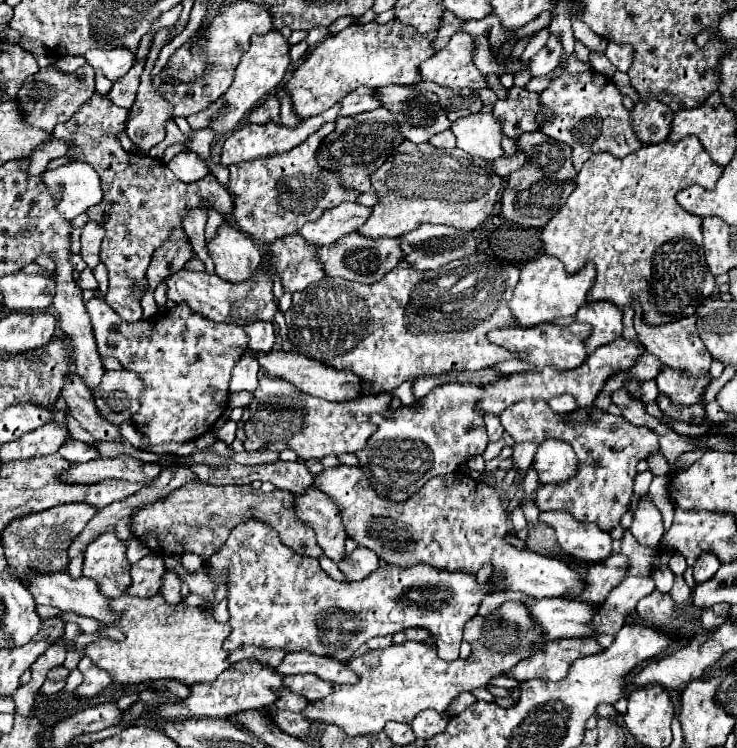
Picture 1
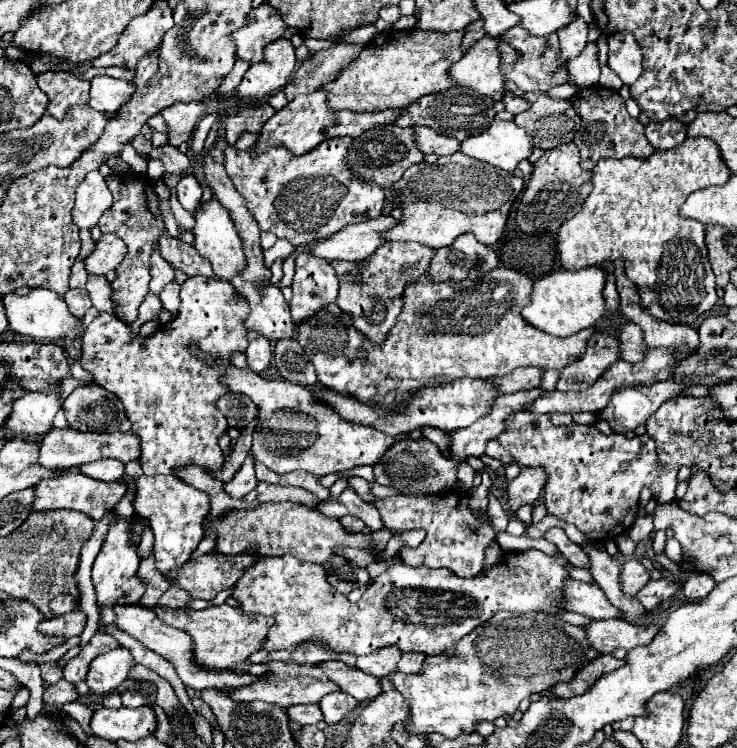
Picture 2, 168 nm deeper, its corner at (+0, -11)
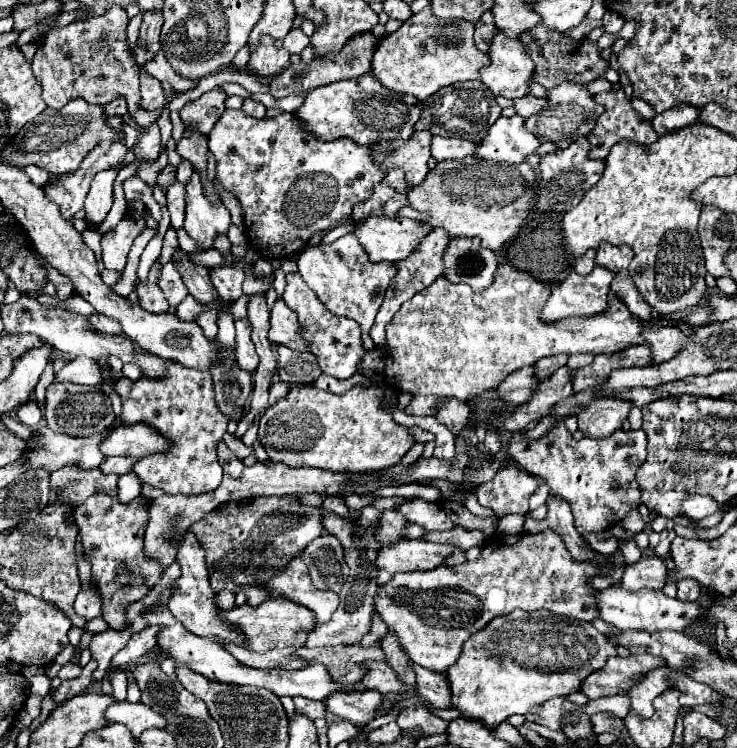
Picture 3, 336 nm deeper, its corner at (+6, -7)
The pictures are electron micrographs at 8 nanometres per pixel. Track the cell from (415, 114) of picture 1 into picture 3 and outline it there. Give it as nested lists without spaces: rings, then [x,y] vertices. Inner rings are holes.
[[[433,136],[431,138],[431,154],[435,160],[447,160],[447,158],[465,158],[473,154],[475,144],[469,140],[459,138],[443,138]]]

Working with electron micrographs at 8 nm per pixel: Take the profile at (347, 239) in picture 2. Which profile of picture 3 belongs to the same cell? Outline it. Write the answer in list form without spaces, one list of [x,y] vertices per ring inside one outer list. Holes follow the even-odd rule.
[[[369,216],[353,222],[353,234],[369,254],[371,262],[395,262],[411,254],[415,244],[431,228],[423,228],[417,220]]]

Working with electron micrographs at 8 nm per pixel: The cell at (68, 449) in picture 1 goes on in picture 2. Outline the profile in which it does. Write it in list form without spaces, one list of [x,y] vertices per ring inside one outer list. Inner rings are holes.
[[[99,460],[99,462],[91,462],[91,464],[83,464],[79,466],[83,474],[95,478],[95,480],[103,480],[103,482],[117,482],[123,476],[125,464],[119,460]]]

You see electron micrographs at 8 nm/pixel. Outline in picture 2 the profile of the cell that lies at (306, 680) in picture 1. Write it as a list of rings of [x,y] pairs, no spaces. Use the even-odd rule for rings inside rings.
[[[331,692],[331,694],[327,694],[327,696],[321,698],[319,706],[323,710],[325,722],[327,724],[337,724],[345,716],[349,716],[359,706],[359,702],[353,700],[353,696],[345,694],[345,692]]]

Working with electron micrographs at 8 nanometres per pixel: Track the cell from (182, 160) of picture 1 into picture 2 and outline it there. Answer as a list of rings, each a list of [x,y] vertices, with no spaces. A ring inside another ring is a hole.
[[[187,176],[181,178],[177,184],[177,194],[179,194],[179,202],[187,212],[195,212],[199,200],[201,200],[201,186],[197,182],[195,176]]]

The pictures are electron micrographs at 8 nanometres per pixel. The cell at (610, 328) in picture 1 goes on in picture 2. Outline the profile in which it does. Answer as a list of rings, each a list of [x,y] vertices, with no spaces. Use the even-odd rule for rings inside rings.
[[[629,322],[619,330],[619,340],[621,340],[621,358],[627,362],[641,362],[645,358],[647,346],[643,340],[641,328],[637,324]]]

